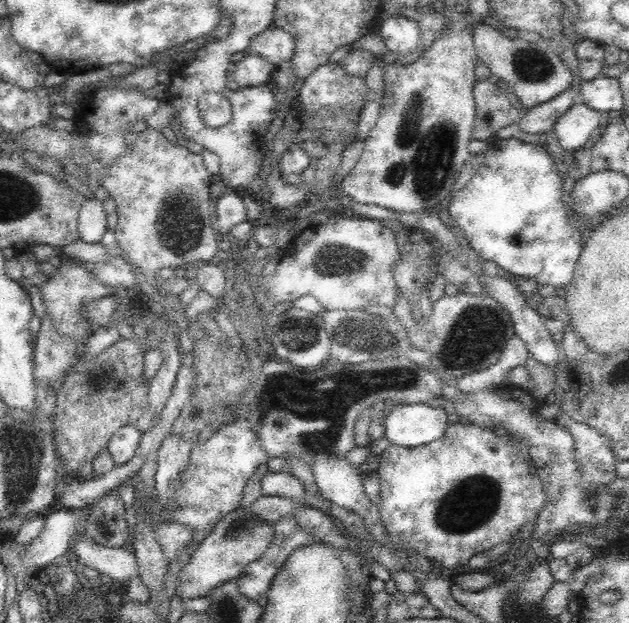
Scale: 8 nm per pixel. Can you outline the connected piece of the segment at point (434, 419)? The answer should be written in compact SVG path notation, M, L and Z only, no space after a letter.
M426 404L397 405L385 422L385 438L396 447L420 447L444 437L448 424L445 410Z

